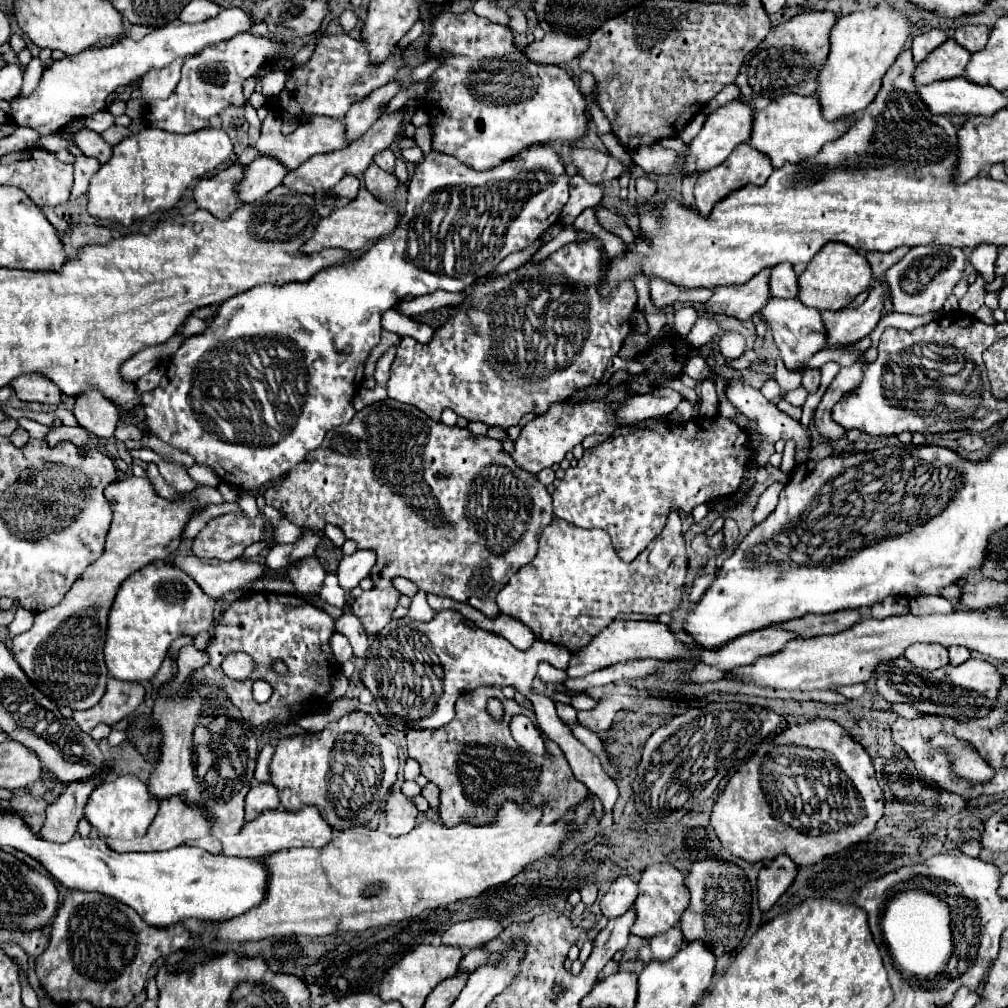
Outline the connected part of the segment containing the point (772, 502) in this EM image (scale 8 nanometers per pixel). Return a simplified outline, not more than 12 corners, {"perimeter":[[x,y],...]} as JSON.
{"perimeter":[[774,482],[758,498],[752,520],[760,524],[772,514],[782,482]]}

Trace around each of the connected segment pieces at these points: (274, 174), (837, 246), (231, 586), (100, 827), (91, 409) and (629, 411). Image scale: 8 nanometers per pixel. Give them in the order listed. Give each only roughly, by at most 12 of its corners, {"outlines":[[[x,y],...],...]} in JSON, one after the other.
{"outlines":[[[272,156],[248,164],[238,186],[242,202],[260,200],[282,184],[284,168]],[[840,242],[820,248],[798,278],[798,298],[846,308],[868,290],[872,268]],[[176,556],[174,566],[192,574],[212,598],[236,592],[264,576],[252,560],[200,560]],[[126,774],[92,792],[86,818],[104,838],[146,834],[160,800]],[[92,388],[76,396],[82,428],[108,440],[120,410]],[[656,388],[624,404],[620,418],[628,426],[644,418],[668,416],[680,392]]]}

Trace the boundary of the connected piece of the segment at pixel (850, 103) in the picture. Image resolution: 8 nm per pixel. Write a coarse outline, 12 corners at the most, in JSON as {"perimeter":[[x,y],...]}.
{"perimeter":[[880,2],[838,18],[818,100],[864,110],[914,24]]}

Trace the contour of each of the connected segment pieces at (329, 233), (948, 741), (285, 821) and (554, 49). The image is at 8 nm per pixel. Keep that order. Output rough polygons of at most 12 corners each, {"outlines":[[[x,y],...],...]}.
{"outlines":[[[366,188],[320,220],[304,254],[364,250],[390,236],[400,212]],[[938,734],[932,748],[950,756],[956,776],[986,782],[992,768],[972,746]],[[316,806],[266,810],[226,856],[256,858],[284,848],[324,848],[334,838]],[[546,34],[522,54],[536,64],[564,64],[588,38]]]}

